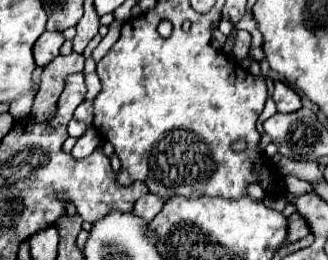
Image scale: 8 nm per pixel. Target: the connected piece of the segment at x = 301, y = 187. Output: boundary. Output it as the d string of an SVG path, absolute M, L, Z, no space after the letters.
M286 176L286 190L288 190L288 192L294 192L296 196L300 196L300 194L312 192L312 186L310 186L310 182L300 180L300 178L296 178L296 176Z

